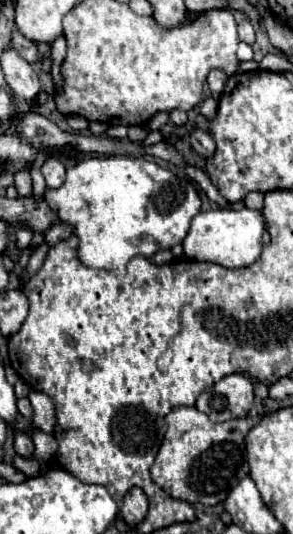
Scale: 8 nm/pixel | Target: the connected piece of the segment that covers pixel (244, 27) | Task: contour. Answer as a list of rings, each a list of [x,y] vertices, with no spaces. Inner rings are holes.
[[[243,21],[239,25],[239,39],[243,43],[247,43],[247,45],[253,45],[255,43],[255,29],[253,29],[253,25],[249,21]]]

